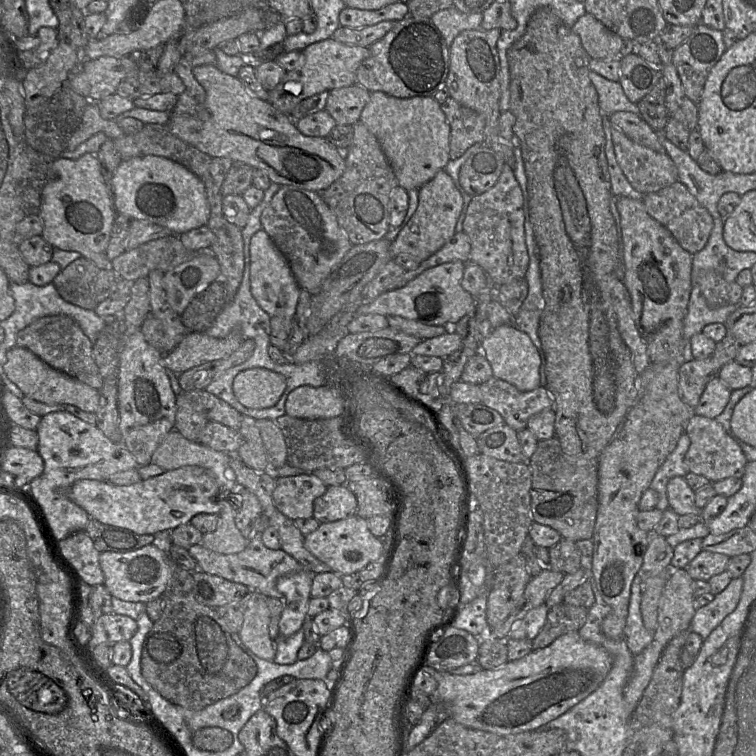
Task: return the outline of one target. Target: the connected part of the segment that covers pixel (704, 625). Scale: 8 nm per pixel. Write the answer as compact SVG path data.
M743 577L732 578L728 586L707 605L696 609L691 631L706 639L710 633L732 613L741 597Z

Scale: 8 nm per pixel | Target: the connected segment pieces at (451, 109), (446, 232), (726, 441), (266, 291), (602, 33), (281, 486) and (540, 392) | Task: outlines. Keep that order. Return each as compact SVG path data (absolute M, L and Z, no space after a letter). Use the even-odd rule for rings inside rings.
M452 97L440 103L450 125L450 159L462 156L468 148L485 139L485 117Z
M442 169L418 189L418 206L408 221L391 241L390 253L394 258L400 253L409 254L423 261L438 251L456 233L455 227L463 200L451 176Z
M693 415L685 431L690 438L690 446L685 455L685 463L689 472L704 476L711 483L726 478L742 478L748 460L740 445L725 431L715 419Z
M263 229L257 231L250 241L249 276L250 289L254 299L270 317L280 316L293 318L299 301L301 288L285 256Z
M590 13L582 15L572 26L582 46L592 59L618 59L623 39Z
M312 473L277 477L273 502L291 520L312 518L314 501L326 490L325 483Z
M490 378L480 384L481 404L496 410L504 422L515 431L527 427L530 417L545 410L553 409L553 398L545 387L522 392L512 384Z

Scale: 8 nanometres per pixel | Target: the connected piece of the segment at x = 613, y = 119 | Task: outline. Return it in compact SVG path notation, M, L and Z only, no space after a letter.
M618 111L608 118L612 126L622 131L632 141L656 152L666 153L660 142L659 133L655 132L639 114Z

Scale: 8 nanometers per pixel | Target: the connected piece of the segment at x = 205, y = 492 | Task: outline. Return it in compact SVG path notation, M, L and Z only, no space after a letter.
M187 465L166 470L160 475L141 479L130 485L80 479L69 488L69 498L83 508L90 518L130 529L137 534L154 535L189 523L190 519L198 513L218 514L219 492L219 484L211 470L197 465Z

